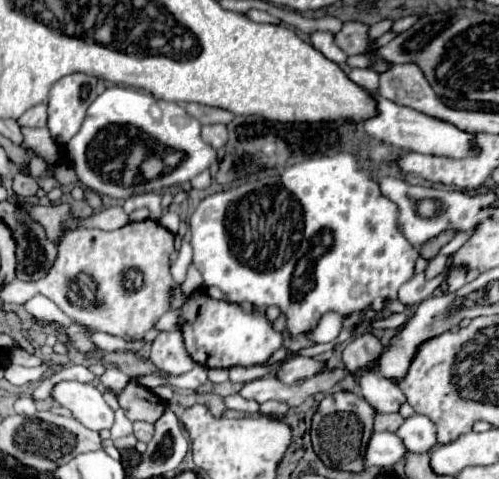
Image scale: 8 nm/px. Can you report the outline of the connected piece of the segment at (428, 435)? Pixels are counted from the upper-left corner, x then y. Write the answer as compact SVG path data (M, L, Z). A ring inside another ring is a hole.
M414 414L410 418L404 418L402 426L396 430L398 438L402 438L406 450L410 452L430 452L436 442L436 426L430 418L422 414Z

